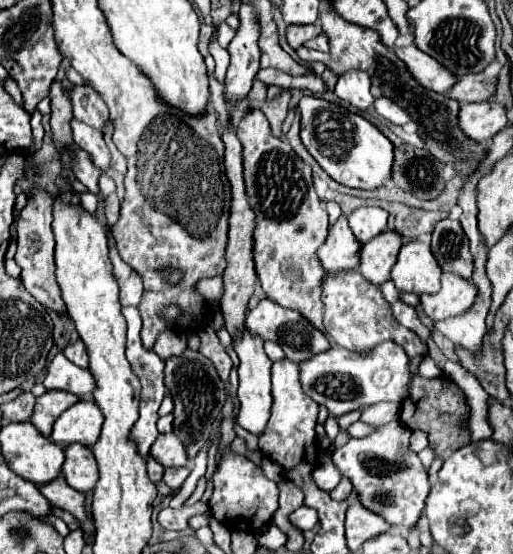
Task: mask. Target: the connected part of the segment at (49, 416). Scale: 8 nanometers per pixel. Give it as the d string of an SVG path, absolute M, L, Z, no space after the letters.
M46 391L44 395L36 397L36 405L34 405L34 413L30 417L30 423L36 425L36 429L44 435L50 437L52 433L52 425L58 419L58 413L66 411L72 403L76 403L78 397L72 397L70 393L62 393L62 391Z

